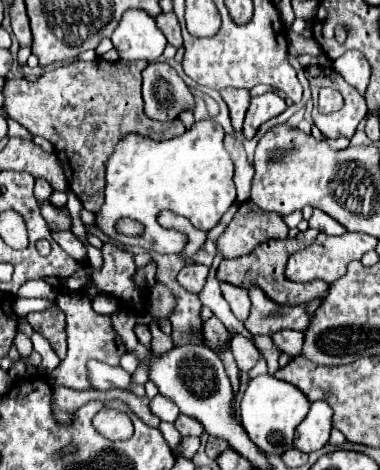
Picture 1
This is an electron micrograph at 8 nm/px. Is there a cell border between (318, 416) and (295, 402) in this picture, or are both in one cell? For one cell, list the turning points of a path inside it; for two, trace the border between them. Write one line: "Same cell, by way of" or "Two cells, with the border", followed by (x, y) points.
Two cells, with the border (295, 447), (294, 438), (296, 428), (302, 423), (302, 420), (306, 419), (311, 403)

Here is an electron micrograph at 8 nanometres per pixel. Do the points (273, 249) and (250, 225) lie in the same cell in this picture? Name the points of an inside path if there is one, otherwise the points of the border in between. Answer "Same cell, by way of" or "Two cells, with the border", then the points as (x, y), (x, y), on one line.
Two cells, with the border (223, 259), (233, 260), (240, 258), (240, 256), (246, 256), (246, 254), (253, 252), (260, 244), (268, 240), (288, 237)

